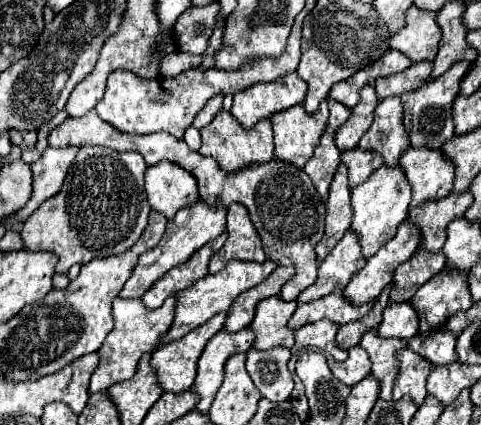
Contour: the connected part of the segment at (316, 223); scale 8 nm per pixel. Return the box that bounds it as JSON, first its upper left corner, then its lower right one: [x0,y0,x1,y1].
[49,111,325,301]

